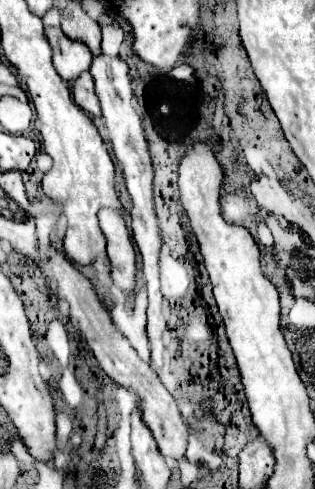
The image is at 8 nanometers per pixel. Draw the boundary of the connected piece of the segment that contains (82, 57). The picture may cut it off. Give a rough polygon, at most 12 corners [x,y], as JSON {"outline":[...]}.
{"outline":[[48,27],[54,67],[74,83],[90,69],[92,53],[68,41],[60,27]]}

